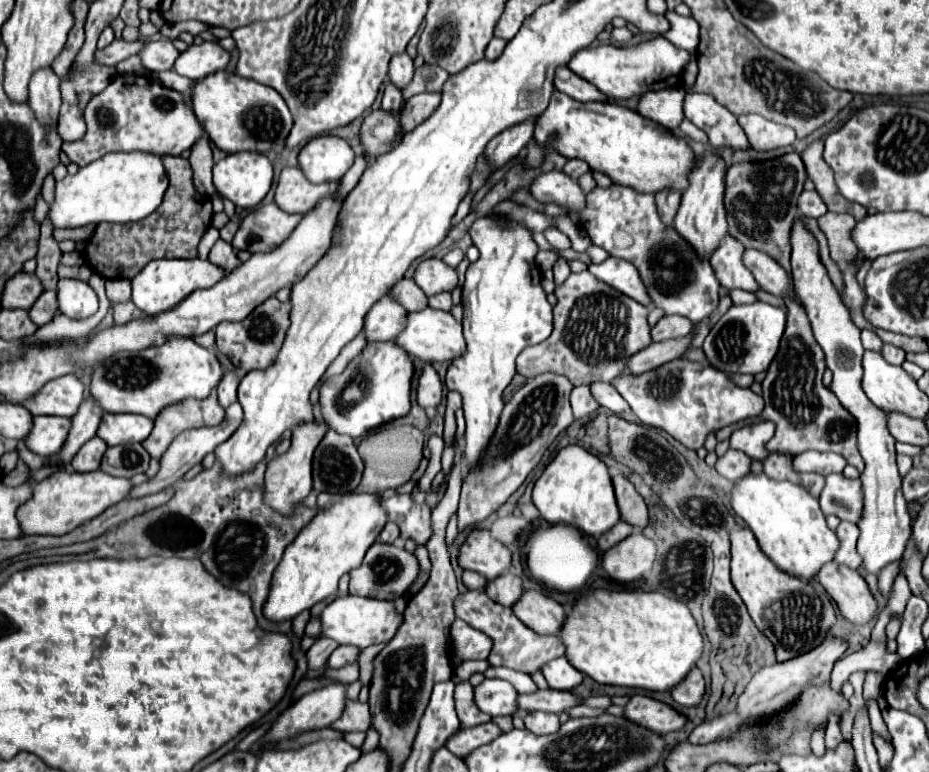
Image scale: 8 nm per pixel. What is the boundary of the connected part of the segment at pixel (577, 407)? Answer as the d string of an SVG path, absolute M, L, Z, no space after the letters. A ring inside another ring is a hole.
M584 384L584 386L576 386L570 394L570 402L572 402L572 410L574 410L574 416L580 420L584 416L592 416L594 410L596 410L596 402L590 394L590 386Z

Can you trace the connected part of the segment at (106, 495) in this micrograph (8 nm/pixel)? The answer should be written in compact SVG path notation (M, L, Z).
M58 470L54 474L50 474L48 478L44 478L42 482L34 484L32 488L32 500L26 500L16 516L22 528L22 536L26 534L66 534L72 532L74 528L78 528L80 524L96 518L100 512L104 512L108 506L120 502L126 498L126 494L130 492L132 484L126 478L116 478L110 476L102 470L94 470L94 472L72 472L72 470Z

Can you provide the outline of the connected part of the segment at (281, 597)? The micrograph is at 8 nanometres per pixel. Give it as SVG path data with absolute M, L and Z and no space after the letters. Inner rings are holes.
M350 492L342 496L340 502L320 510L286 548L282 562L274 572L272 590L264 606L266 618L274 622L290 620L302 610L312 608L316 602L338 592L340 576L362 564L366 550L376 542L388 522L386 516L388 514L380 504L380 494L368 492Z

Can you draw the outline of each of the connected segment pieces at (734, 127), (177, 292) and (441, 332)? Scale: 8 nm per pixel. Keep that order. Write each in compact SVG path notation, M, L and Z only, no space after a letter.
M686 94L684 102L684 114L686 118L702 128L710 138L714 148L736 148L736 150L748 150L750 142L740 128L736 116L728 112L728 108L720 106L712 96L708 94Z
M174 258L174 260L152 260L132 280L132 302L142 312L146 312L148 316L156 316L160 312L172 310L180 300L184 300L188 294L192 294L192 290L210 288L210 286L218 284L222 278L224 278L224 270L216 268L210 260L200 260L200 258L192 258L192 260L178 260L178 258Z
M426 308L422 312L412 312L408 314L408 322L406 328L398 334L396 342L400 346L404 346L404 350L412 356L412 358L420 358L424 362L450 362L456 356L460 356L460 352L464 352L464 338L462 338L462 324L454 320L454 316L450 312L444 310L432 310Z

